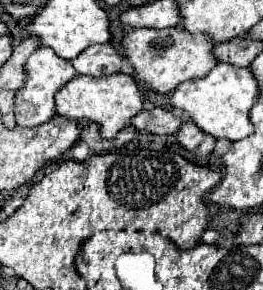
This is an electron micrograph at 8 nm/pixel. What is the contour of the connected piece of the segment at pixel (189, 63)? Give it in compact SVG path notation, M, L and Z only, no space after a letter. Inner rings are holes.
M182 27L172 29L132 29L120 41L120 53L130 63L132 79L136 79L138 87L144 91L152 91L158 95L166 95L174 91L180 83L190 79L204 77L216 61L212 59L214 43L208 35L188 33Z

